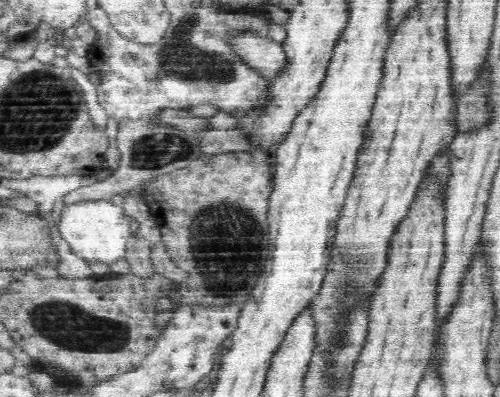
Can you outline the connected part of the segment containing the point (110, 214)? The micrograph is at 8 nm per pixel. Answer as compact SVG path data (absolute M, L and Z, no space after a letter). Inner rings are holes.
M81 200L65 205L61 211L58 231L70 249L87 260L88 264L97 261L109 266L125 257L126 243L134 236L130 231L130 222L123 206L111 200Z

